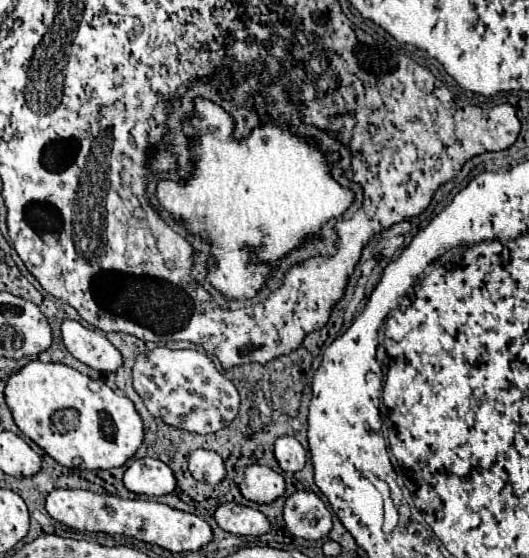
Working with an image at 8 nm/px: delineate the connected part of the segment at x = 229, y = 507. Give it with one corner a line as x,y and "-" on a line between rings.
224,503
216,509
214,513
216,523
220,529
234,533
234,535
244,535
244,537
260,537
270,531
270,521
266,519
264,513
238,505
238,503

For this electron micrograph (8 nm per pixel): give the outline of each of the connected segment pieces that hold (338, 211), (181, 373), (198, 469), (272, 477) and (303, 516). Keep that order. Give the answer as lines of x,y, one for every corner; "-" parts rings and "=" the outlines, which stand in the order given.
198,99
196,109
198,117
194,121
200,135
200,141
194,147
196,173
184,185
176,181
162,181
158,185
158,199
160,205
174,217
182,219
192,233
198,233
212,243
212,255
218,269
208,275
210,283
226,297
250,299
262,289
266,277
270,275
268,263
278,261
294,247
302,245
304,237
318,233
322,223
328,219
342,215
352,205
354,193
340,187
330,177
336,155
322,155
314,141
298,139
292,129
278,129
270,117
266,117
266,123
254,129
244,143
238,143
232,139
234,121
228,113
206,99
=
158,347
150,353
138,355
132,373
134,389
142,395
148,411
172,427
194,433
216,433
238,413
240,397
236,387
214,367
206,353
194,349
172,351
168,347
=
196,449
188,459
188,469
196,481
208,485
218,485
226,475
222,457
208,449
=
250,465
246,467
240,491
246,499
254,503
272,503
274,499
284,495
286,483
284,483
284,477
272,471
270,467
=
296,491
284,505
286,529
294,537
324,539
332,529
332,515
314,491

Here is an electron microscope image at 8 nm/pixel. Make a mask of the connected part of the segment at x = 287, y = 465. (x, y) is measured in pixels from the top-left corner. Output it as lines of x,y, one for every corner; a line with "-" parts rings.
280,437
276,441
276,459
282,471
300,471
306,463
306,451
294,437

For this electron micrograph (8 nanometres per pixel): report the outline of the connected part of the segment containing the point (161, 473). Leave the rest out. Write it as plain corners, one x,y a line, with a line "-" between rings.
144,457
132,461
132,465
126,469
124,485
138,495
160,497
176,489
176,477
166,463
152,457

